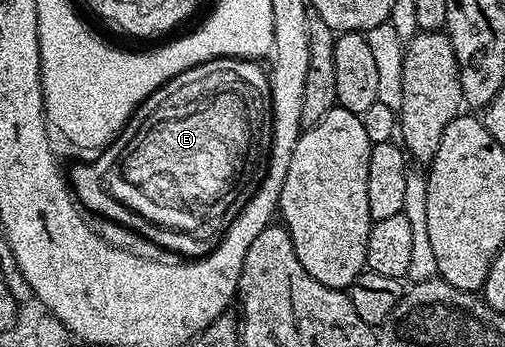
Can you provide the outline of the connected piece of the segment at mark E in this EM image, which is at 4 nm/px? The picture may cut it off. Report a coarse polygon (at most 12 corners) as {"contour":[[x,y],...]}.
{"contour":[[258,63],[164,82],[94,162],[86,210],[188,260],[265,179]]}

